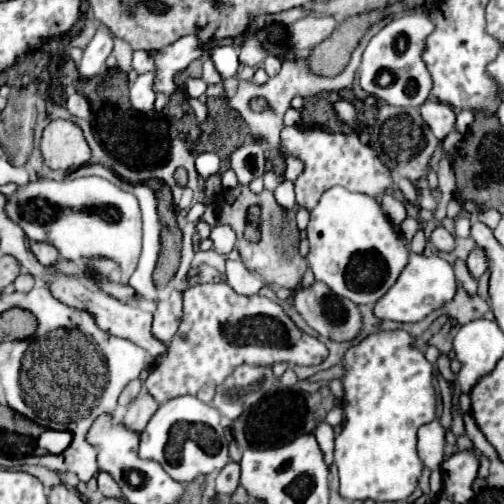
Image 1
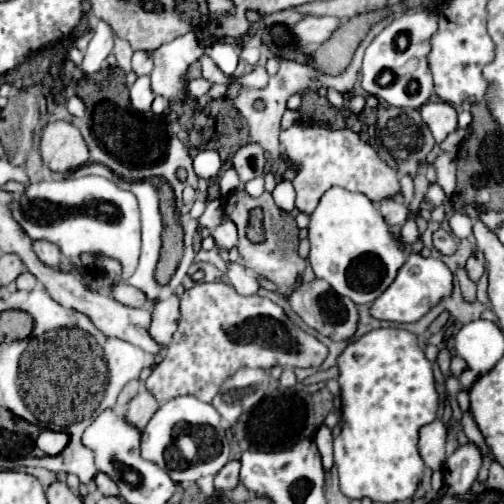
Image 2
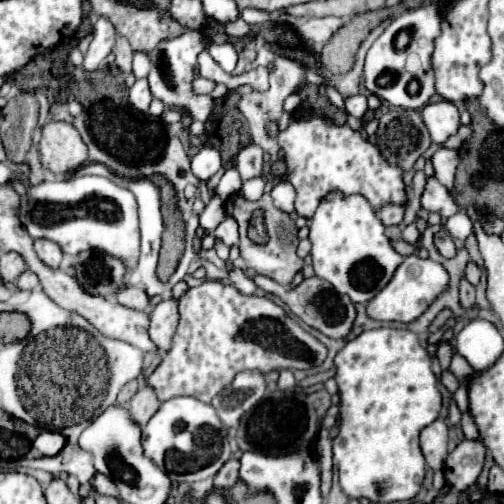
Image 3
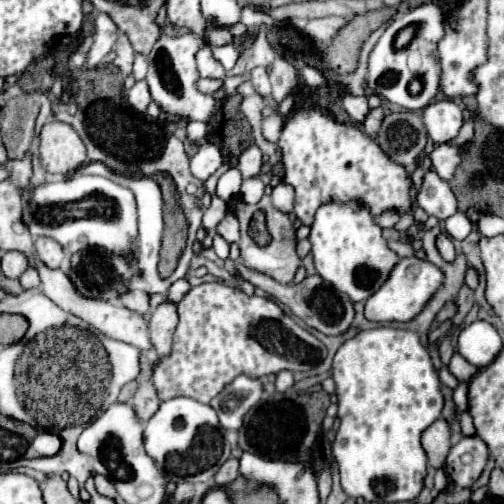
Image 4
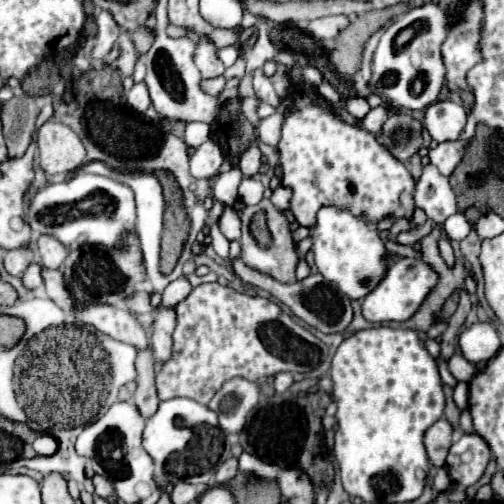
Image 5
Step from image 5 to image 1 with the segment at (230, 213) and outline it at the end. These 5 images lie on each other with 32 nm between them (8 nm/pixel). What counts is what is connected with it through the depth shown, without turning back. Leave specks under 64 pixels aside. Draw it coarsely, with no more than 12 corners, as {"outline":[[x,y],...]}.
{"outline":[[228,224],[214,226],[212,238],[218,254],[236,246],[236,232]]}

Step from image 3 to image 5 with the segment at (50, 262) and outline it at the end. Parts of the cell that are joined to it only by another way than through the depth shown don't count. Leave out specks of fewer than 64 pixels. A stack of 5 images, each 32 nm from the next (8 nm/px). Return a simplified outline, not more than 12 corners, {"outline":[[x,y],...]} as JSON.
{"outline":[[40,236],[36,252],[44,268],[58,268],[66,248],[54,236]]}

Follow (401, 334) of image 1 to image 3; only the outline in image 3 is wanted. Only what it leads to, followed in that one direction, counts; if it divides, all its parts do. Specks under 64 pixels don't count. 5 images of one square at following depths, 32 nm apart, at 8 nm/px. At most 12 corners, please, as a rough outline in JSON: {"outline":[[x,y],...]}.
{"outline":[[418,334],[334,358],[348,498],[412,500],[442,408]]}

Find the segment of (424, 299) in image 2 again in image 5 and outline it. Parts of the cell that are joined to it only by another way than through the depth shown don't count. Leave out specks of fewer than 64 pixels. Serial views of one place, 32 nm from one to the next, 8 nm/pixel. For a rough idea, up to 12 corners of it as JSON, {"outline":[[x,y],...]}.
{"outline":[[398,258],[362,300],[368,322],[408,320],[438,274]]}

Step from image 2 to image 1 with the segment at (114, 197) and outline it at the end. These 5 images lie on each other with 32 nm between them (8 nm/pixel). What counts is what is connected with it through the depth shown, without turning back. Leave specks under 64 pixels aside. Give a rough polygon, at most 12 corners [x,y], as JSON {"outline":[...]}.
{"outline":[[86,176],[38,180],[6,204],[66,260],[104,256],[128,282],[142,246],[136,196]]}

